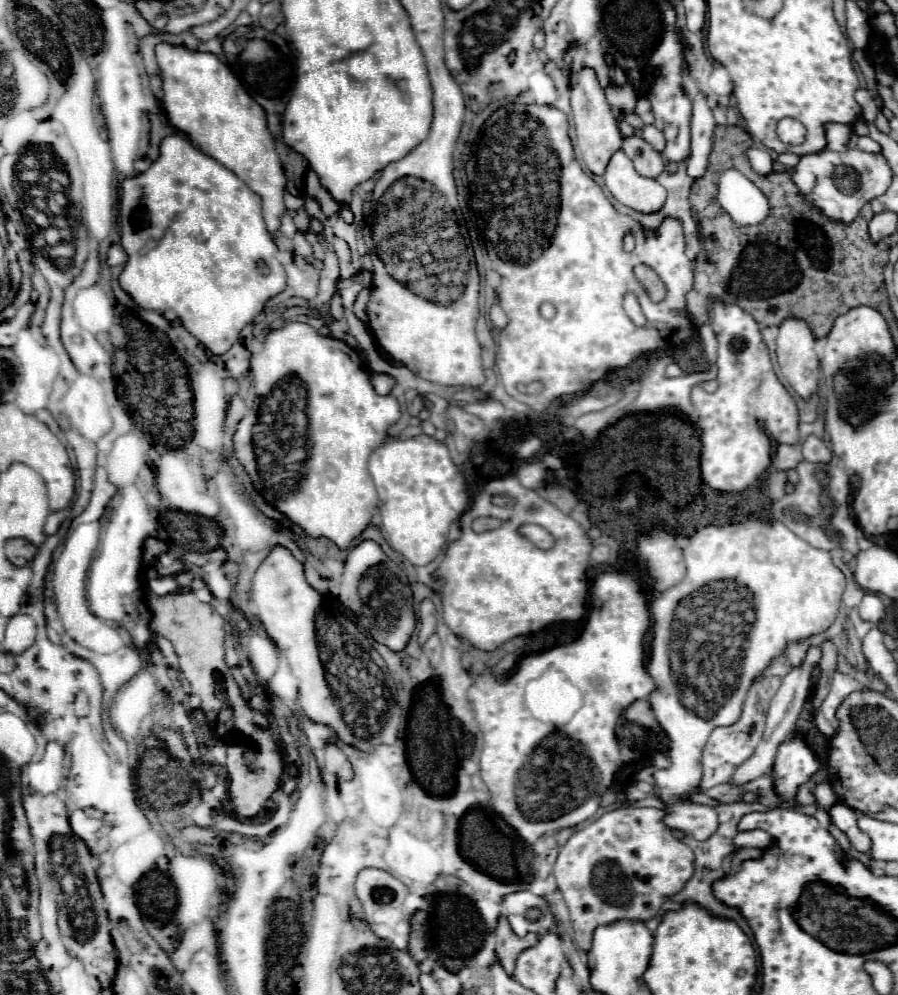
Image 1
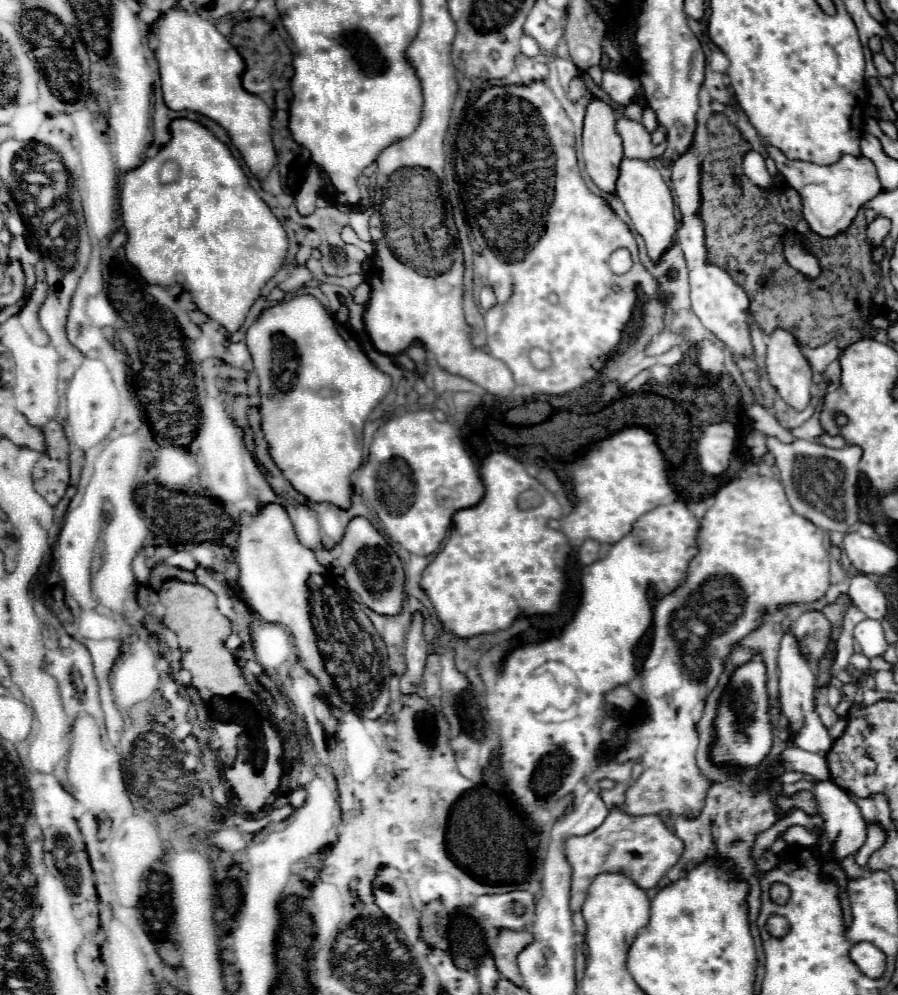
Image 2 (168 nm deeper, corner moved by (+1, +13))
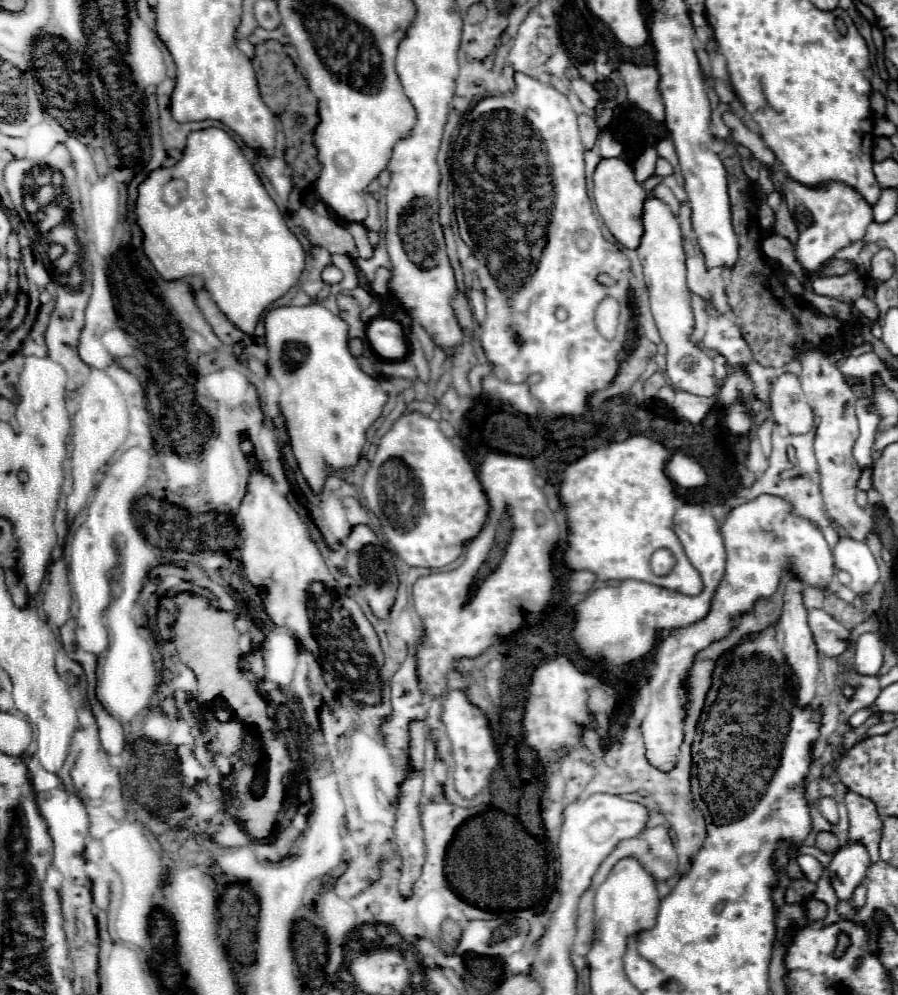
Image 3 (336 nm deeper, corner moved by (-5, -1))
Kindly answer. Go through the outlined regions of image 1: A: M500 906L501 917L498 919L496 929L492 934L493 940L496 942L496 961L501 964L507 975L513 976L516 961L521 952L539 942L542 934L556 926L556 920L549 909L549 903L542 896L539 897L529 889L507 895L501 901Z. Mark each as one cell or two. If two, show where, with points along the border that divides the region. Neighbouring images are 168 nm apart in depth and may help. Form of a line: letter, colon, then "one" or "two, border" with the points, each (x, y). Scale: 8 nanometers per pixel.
A: two, border (501, 916), (517, 935), (535, 932), (539, 936)

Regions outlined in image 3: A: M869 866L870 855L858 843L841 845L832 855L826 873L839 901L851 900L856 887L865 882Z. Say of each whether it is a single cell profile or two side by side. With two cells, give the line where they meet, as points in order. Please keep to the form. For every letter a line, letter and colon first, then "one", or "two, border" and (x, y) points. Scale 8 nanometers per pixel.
A: one

